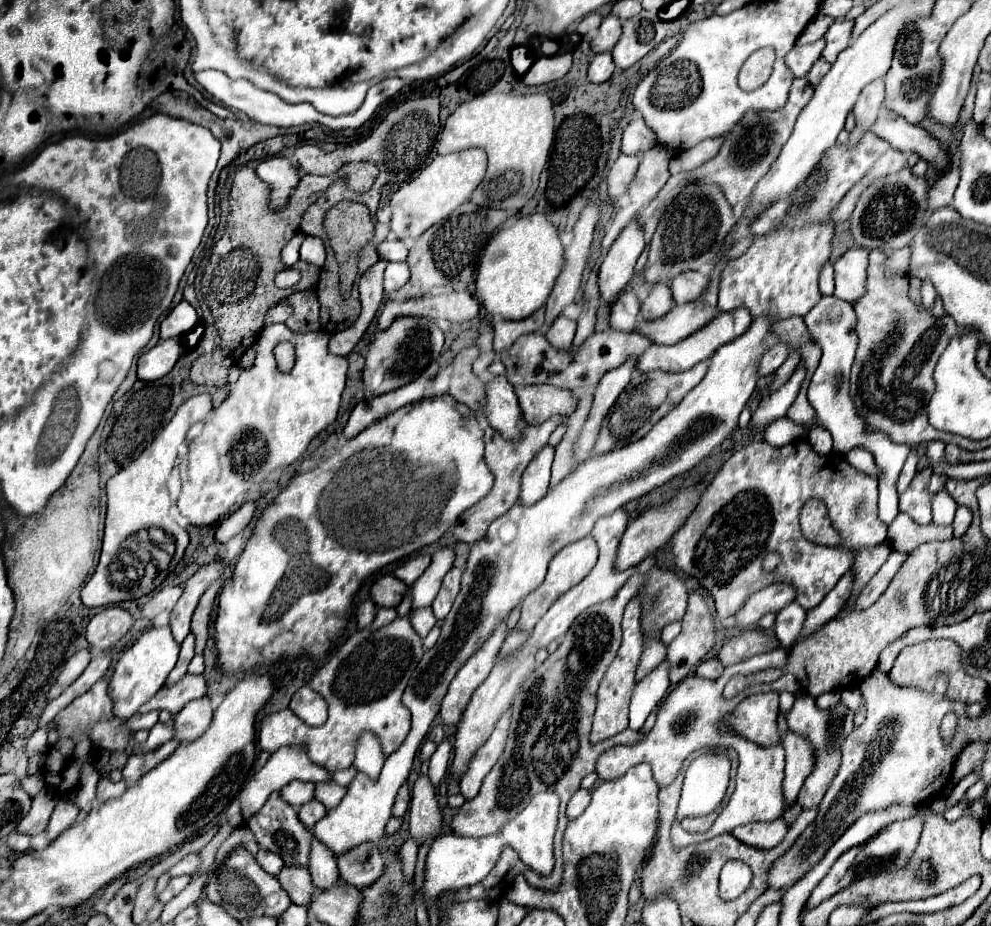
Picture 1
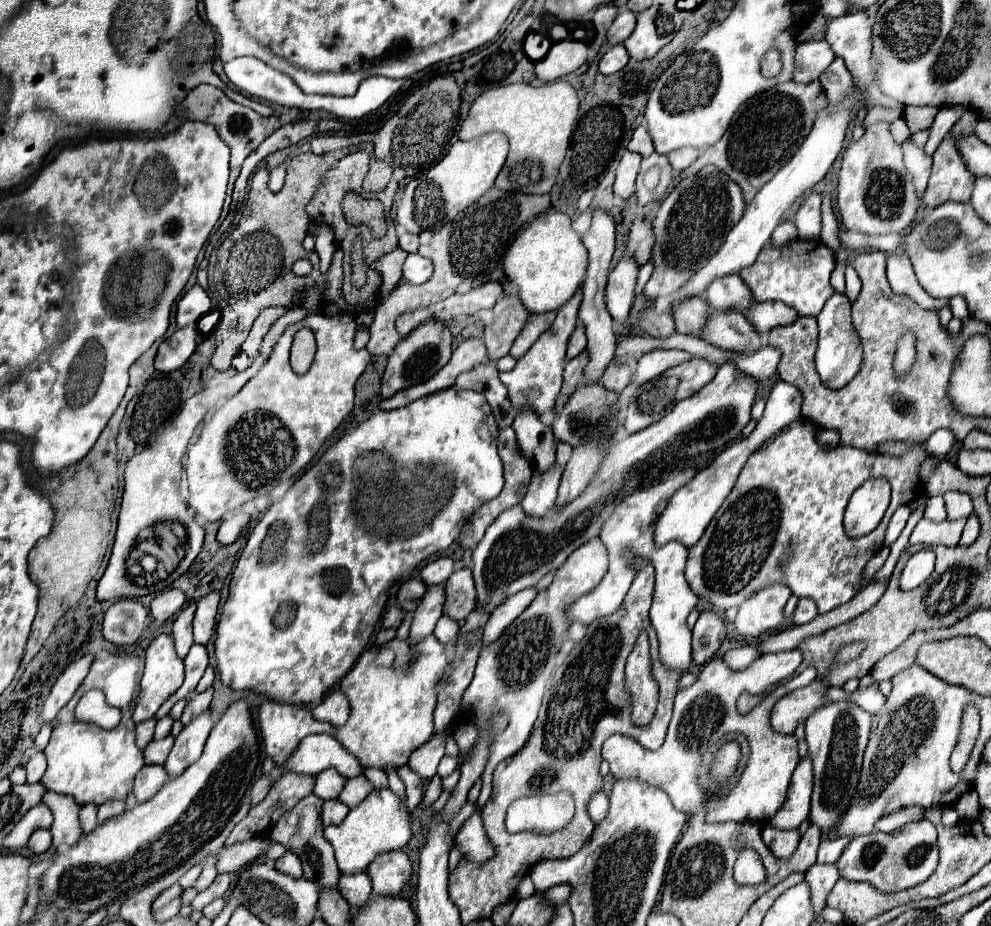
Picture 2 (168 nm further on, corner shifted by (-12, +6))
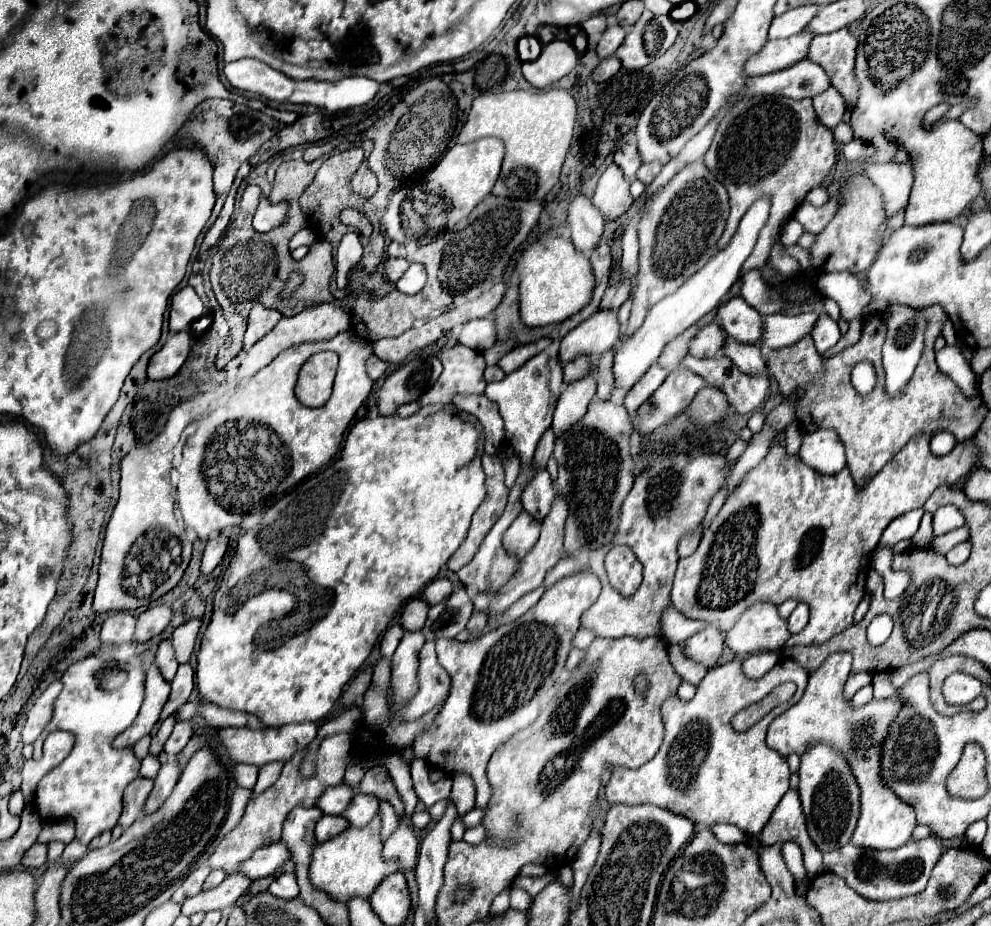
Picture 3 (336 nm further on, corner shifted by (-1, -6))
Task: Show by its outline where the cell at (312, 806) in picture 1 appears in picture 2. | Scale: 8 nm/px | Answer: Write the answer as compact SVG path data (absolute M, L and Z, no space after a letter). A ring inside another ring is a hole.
M327 800L327 802L323 804L321 820L323 820L323 824L325 824L325 826L341 824L341 822L345 820L347 812L349 812L349 808L347 808L343 802L339 802L339 800Z

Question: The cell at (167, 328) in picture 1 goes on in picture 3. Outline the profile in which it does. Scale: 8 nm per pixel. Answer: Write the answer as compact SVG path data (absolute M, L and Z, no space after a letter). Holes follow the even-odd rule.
M186 286L182 288L178 294L174 294L172 298L172 306L170 306L170 332L182 332L188 330L188 326L198 320L204 314L204 304L198 298L198 294Z

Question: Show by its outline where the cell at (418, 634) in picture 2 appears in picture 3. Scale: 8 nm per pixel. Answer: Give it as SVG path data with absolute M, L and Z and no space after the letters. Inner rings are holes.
M404 632L394 656L392 656L392 690L396 706L404 704L412 692L416 692L416 664L418 652L424 646L424 634Z

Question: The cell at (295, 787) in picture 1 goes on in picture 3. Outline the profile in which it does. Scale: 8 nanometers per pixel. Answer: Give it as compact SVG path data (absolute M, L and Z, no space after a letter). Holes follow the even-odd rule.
M338 784L338 786L330 786L324 790L324 794L318 798L316 806L324 812L324 814L342 814L344 808L348 806L350 798L352 798L354 790L348 784Z

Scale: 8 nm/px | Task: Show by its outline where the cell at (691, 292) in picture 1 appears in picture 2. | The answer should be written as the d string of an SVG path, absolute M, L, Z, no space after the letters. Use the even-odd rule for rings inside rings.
M739 274L715 280L705 294L705 300L713 310L741 310L747 312L755 300L751 300L751 290L741 280Z

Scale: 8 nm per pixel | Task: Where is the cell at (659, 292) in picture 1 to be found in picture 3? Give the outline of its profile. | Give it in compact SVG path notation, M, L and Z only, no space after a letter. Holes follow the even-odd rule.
M716 322L704 324L700 326L698 334L690 340L688 352L696 358L712 358L720 354L724 340L726 340L726 334L722 332L722 328L718 328Z

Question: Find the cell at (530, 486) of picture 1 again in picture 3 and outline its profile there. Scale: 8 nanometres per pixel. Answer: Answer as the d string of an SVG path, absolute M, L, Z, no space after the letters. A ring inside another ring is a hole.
M522 510L512 522L512 526L506 530L504 546L508 548L508 552L516 552L516 556L524 558L526 552L532 548L532 544L536 544L538 534L540 534L540 520L532 518L526 510Z

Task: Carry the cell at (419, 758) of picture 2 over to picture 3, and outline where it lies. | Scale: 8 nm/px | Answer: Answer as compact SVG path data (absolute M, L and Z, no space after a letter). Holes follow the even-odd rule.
M394 752L394 754L388 754L388 756L386 756L384 766L386 766L386 770L390 772L390 778L394 780L396 788L398 788L398 794L402 796L402 800L404 800L404 804L406 804L406 818L412 816L412 812L414 812L414 808L416 808L416 804L418 804L418 796L416 796L414 786L412 786L410 764L404 762L398 752Z

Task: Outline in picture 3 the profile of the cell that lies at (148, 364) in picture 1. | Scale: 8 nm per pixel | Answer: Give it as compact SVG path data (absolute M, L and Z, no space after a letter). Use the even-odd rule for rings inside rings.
M176 332L170 334L162 350L158 350L148 364L148 378L150 380L164 380L172 378L180 366L184 364L186 356L190 352L190 334L188 332Z

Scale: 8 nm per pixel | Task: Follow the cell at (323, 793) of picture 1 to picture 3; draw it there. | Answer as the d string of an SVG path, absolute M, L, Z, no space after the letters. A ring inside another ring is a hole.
M356 792L348 808L342 812L342 818L346 818L352 826L362 826L368 824L376 812L378 812L378 798Z

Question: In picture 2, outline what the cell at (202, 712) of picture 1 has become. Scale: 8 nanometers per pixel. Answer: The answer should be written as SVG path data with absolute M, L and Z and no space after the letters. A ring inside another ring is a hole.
M203 712L199 718L191 720L183 730L181 734L175 738L175 746L173 750L169 752L163 768L167 770L169 778L175 778L175 776L181 776L183 770L187 770L203 752L203 746L205 746L205 740L213 728L215 720L211 716L211 712Z

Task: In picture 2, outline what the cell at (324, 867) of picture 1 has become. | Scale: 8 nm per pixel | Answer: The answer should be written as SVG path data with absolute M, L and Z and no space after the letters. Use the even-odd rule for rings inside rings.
M351 874L339 878L339 892L353 910L361 910L371 898L371 880L367 874Z

